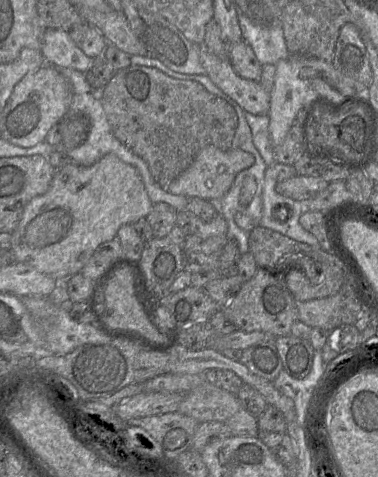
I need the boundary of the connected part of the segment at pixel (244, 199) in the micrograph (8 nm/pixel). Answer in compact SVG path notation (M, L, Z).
M133 55L130 57L130 60L131 65L133 66L147 66L156 68L172 78L198 82L203 85L208 92L228 102L236 111L238 116L238 128L231 148L241 149L252 154L255 158L255 162L251 167L242 170L236 175L231 188L220 199L221 213L218 214L221 214L225 218L227 223L228 240L234 240L237 243L241 255L249 251L249 234L257 226L279 232L293 240L309 244L312 247L320 247L317 238L310 232L306 231L299 222L300 216L305 212L305 206L303 203L282 196L276 192L275 188L278 181L274 167L268 167L266 165L261 154L254 146L252 132L244 116L244 110L234 100L220 90L205 74L194 75L178 73L165 66L159 60L148 56Z

